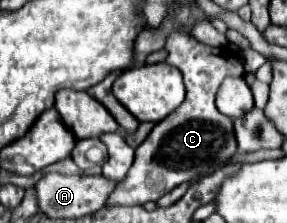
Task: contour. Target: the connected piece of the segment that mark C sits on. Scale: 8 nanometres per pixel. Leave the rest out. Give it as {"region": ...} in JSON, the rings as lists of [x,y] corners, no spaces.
{"region":[[[170,34],[164,50],[168,52],[166,62],[176,66],[184,76],[186,100],[170,116],[160,120],[148,138],[136,148],[136,158],[130,172],[126,174],[124,182],[120,182],[110,194],[106,206],[134,206],[158,200],[178,184],[194,180],[194,176],[198,176],[202,170],[230,162],[238,152],[234,122],[232,118],[218,112],[214,98],[224,78],[244,76],[244,64],[240,56],[236,56],[236,52],[230,48],[206,46],[190,34]]]}

